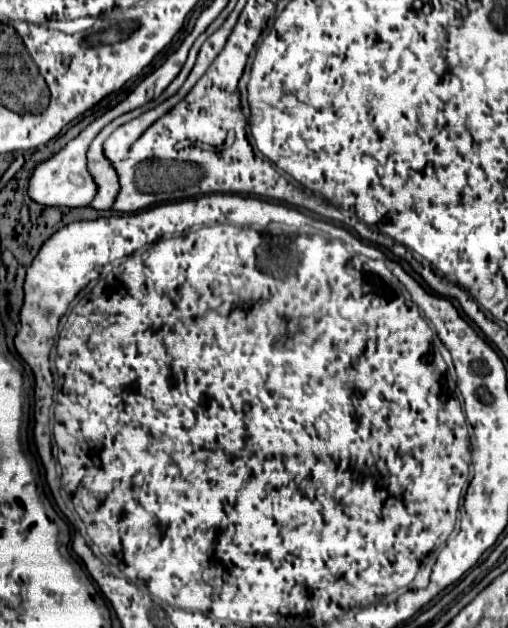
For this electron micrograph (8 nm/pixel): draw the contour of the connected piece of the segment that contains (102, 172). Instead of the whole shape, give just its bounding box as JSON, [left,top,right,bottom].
[86,100,158,210]

